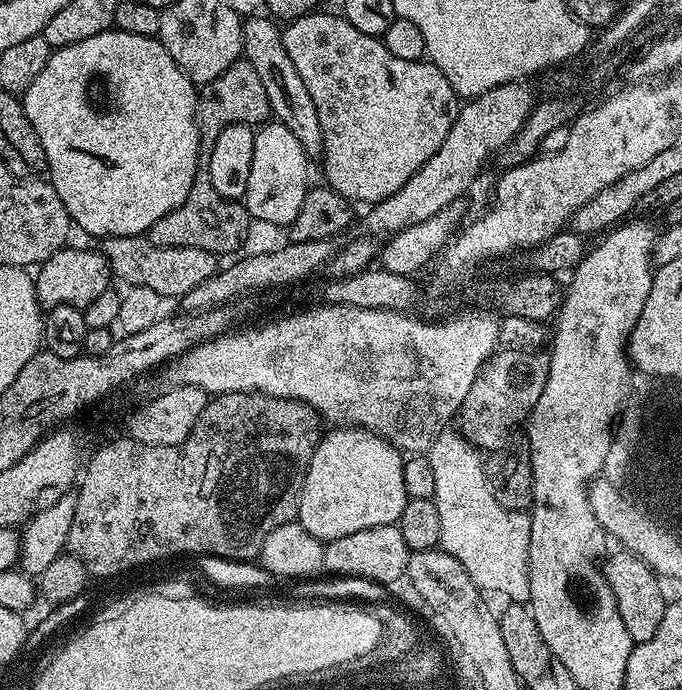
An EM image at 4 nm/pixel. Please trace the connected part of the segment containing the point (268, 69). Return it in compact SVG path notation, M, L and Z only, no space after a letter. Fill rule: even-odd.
M253 14L243 21L244 25L244 50L243 59L248 61L248 67L262 78L262 86L266 89L268 99L268 111L298 142L302 142L302 150L309 158L316 158L323 153L324 143L322 142L322 126L318 122L318 110L314 110L314 98L310 98L310 90L306 90L306 82L302 82L298 70L294 70L294 62L290 62L290 54L286 54L282 28L275 19L264 14Z

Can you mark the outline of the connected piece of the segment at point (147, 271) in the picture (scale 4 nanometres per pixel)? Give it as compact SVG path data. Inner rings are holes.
M147 235L110 236L103 241L102 251L117 279L124 279L128 286L146 286L165 299L178 300L198 283L212 277L219 269L219 257L193 247L158 247Z

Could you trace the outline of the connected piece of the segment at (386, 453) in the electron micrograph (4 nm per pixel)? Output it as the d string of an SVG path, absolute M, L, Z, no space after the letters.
M336 426L331 430L333 432L325 431L321 435L304 475L304 485L300 491L299 524L321 542L346 538L346 534L355 534L357 530L370 530L370 526L396 524L409 499L406 482L402 482L405 457L400 449L367 428Z

